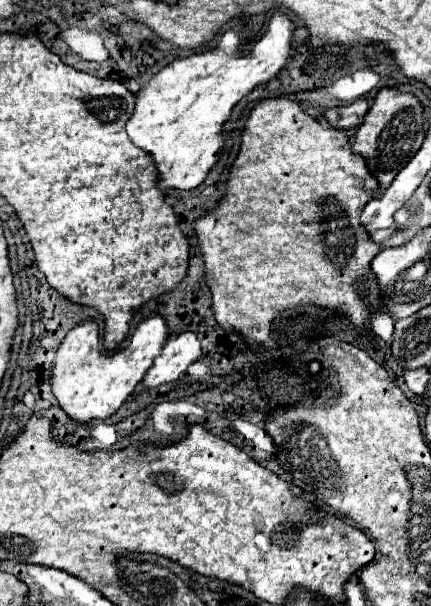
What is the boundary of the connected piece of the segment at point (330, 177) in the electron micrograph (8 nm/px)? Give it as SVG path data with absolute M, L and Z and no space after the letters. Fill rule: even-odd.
M266 98L260 100L252 110L250 116L246 120L246 126L242 130L242 144L240 144L240 152L230 168L230 176L226 180L226 194L218 200L218 204L214 208L210 208L204 216L196 218L192 222L194 232L198 234L198 242L200 242L200 254L204 260L204 276L206 276L206 284L212 292L212 310L214 310L214 318L218 320L218 324L224 330L234 330L238 334L242 334L242 338L248 346L256 349L258 345L264 345L270 350L278 350L276 342L270 338L268 328L272 324L272 320L282 312L288 310L296 304L316 304L322 308L330 308L336 312L344 312L352 324L356 328L368 328L368 308L374 310L384 310L380 306L380 290L376 284L376 278L370 270L370 260L380 252L380 246L374 244L368 238L368 232L360 226L360 210L362 206L366 206L366 202L372 198L372 194L378 190L378 182L376 178L368 172L368 166L364 162L364 158L356 152L352 152L352 144L348 140L348 136L338 130L338 128L324 128L320 120L308 116L298 102L292 102L288 98Z

